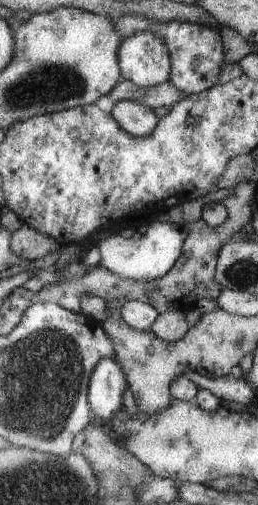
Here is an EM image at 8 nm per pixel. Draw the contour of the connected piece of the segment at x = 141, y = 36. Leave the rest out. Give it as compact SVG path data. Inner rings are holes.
M140 32L123 39L119 49L122 79L153 88L171 79L171 53L154 32Z

